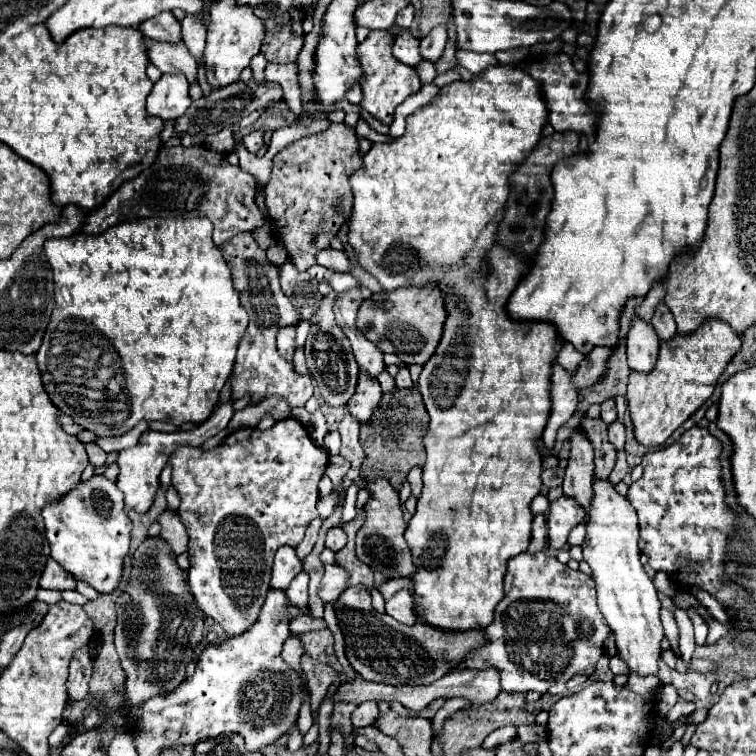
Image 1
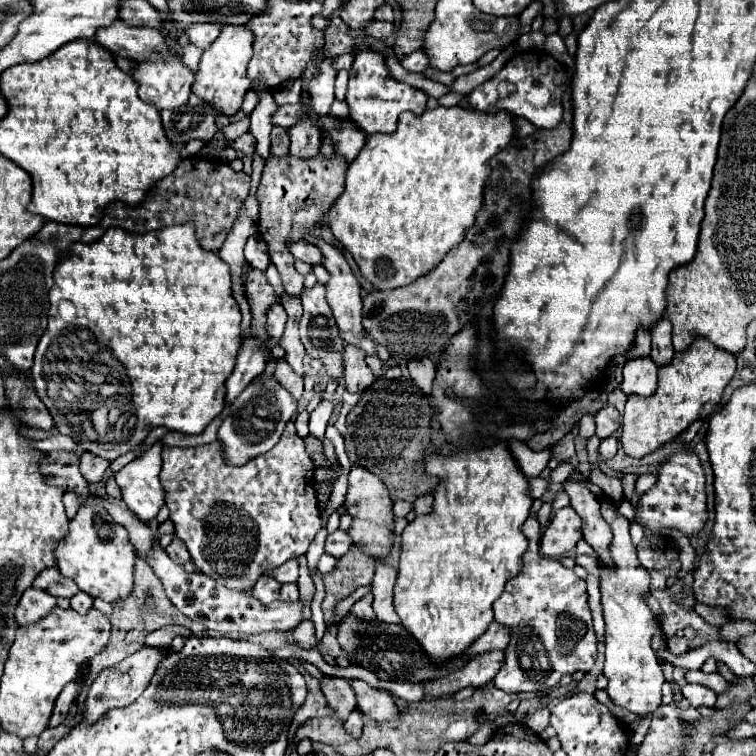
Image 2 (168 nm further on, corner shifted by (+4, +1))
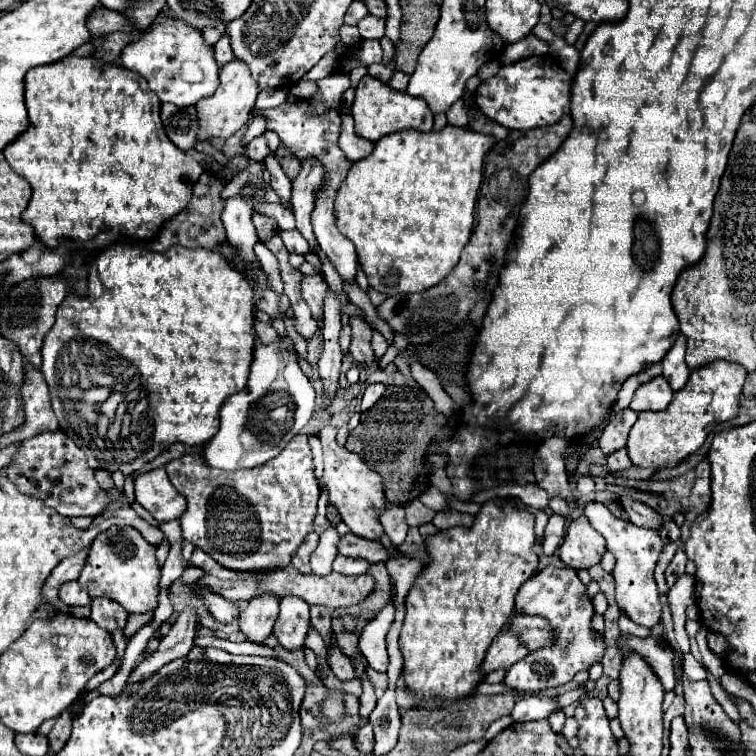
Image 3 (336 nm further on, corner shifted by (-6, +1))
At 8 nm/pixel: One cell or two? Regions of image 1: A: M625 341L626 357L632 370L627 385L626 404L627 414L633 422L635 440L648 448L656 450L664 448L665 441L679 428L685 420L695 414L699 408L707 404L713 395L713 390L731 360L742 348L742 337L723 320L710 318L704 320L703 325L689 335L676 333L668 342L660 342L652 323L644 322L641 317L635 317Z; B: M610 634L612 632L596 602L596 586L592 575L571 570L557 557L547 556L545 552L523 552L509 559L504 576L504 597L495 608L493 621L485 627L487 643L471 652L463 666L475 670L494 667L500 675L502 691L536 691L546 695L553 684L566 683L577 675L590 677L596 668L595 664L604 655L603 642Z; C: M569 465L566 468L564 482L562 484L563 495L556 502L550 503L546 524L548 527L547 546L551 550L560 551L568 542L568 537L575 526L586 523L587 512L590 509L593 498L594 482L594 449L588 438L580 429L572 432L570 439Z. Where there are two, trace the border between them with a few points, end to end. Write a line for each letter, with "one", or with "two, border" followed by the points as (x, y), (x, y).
A: two, border (660, 342), (657, 358), (652, 370), (648, 372), (632, 371)
B: one
C: two, border (563, 495), (572, 497), (587, 511)

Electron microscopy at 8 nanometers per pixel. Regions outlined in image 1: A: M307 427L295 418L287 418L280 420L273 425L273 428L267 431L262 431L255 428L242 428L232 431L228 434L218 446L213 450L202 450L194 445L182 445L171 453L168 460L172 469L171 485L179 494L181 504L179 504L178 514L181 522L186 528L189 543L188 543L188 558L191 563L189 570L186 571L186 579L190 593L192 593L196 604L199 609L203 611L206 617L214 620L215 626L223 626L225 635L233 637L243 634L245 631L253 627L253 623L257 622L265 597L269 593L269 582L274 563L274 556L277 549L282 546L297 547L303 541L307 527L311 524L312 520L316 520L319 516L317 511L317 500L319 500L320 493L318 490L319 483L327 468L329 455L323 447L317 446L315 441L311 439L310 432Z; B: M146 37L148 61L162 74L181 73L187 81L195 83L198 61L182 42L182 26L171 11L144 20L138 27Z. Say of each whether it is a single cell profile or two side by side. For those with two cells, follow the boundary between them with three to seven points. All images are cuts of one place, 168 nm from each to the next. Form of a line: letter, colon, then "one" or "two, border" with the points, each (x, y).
A: one
B: two, border (146, 39), (150, 38), (174, 44), (181, 41)

